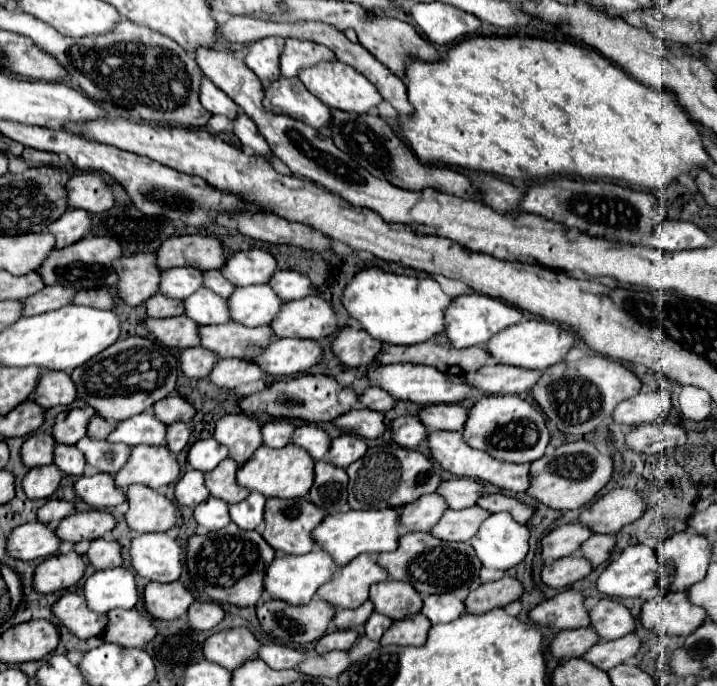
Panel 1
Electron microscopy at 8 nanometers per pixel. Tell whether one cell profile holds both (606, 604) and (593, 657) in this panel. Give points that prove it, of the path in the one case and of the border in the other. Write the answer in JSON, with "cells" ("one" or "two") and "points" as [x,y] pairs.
{"cells":"two","points":[[601,640],[603,642],[611,641],[614,639],[620,639],[620,637],[625,637],[630,633],[635,633]]}

